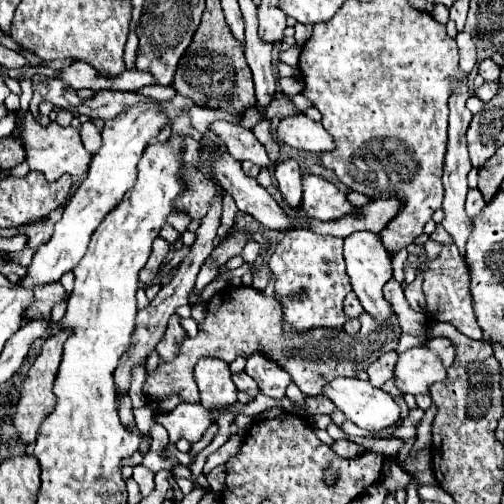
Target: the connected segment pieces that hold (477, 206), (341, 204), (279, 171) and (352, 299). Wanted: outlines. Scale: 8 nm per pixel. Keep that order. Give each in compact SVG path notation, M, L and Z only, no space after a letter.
M475 188L475 190L469 190L465 208L467 208L467 214L469 214L471 220L473 220L477 214L481 214L481 210L485 208L485 200L481 198L481 192L479 192L477 188Z
M303 176L303 200L301 200L301 210L309 218L317 220L333 220L341 218L341 214L355 212L347 198L345 192L337 190L331 182L327 182L321 176Z
M287 158L279 162L279 166L275 168L275 180L287 204L291 208L297 208L297 202L301 200L301 170L297 160Z
M351 292L351 294L345 298L345 314L347 314L349 318L357 318L361 312L363 312L363 308L361 308L357 296Z

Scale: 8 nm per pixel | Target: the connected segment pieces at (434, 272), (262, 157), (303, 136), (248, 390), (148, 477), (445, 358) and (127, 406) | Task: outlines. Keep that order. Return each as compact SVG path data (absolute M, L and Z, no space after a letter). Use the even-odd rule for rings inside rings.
M437 224L435 232L431 234L431 238L437 240L437 242L443 242L445 248L425 268L423 292L425 292L425 298L427 298L427 306L429 306L427 320L429 322L449 322L459 332L463 332L465 336L469 336L473 340L481 340L483 338L483 332L477 326L477 318L475 318L475 312L473 312L473 298L471 298L471 290L469 290L471 278L467 274L467 266L461 262L461 256L459 256L457 246L451 242L449 234L445 234L445 230L443 230L441 224Z
M213 122L213 126L209 126L209 132L219 136L229 154L239 162L251 160L257 166L271 166L265 146L253 136L251 130L241 128L233 122Z
M303 112L279 120L277 136L281 142L311 152L333 150L333 138L325 132L321 122L307 118Z
M245 370L233 372L231 378L233 378L233 382L235 382L235 386L237 386L239 392L245 392L245 394L249 394L249 396L257 396L257 394L259 394L259 388L257 388L255 380L253 380L249 374L245 374Z
M143 464L133 466L133 480L139 484L143 498L147 498L153 492L153 488L155 488L155 472L145 468Z
M431 338L423 346L429 348L431 352L435 352L441 358L441 362L443 362L445 368L449 368L453 364L455 352L453 352L453 346L451 346L451 342L447 338Z
M125 396L125 398L121 400L119 418L121 418L121 422L123 422L125 426L129 426L129 428L135 426L135 416L133 416L133 408L131 408L131 400L129 400L129 396Z

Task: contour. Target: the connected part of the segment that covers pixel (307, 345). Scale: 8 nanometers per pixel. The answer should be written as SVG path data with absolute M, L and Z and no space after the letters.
M227 286L217 292L207 302L207 318L199 322L197 338L185 338L177 358L173 362L159 362L155 374L147 376L143 392L149 398L165 398L167 394L181 394L185 402L199 402L199 390L195 384L193 368L199 358L213 356L233 362L237 356L251 356L261 350L285 370L289 370L293 382L307 394L317 396L325 382L331 382L339 376L355 376L359 370L365 370L381 354L397 348L401 338L399 316L391 314L389 320L375 320L371 314L361 314L361 332L347 336L339 328L329 330L309 330L309 334L281 332L283 314L281 304L275 296L263 296L251 286Z

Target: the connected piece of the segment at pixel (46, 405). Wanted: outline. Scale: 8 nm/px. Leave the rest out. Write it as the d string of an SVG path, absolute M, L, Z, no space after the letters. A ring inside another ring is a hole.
M65 330L49 336L45 342L43 342L43 348L39 352L39 356L35 358L33 366L29 368L27 372L27 378L23 382L23 388L21 388L21 398L19 398L19 404L17 404L17 412L13 416L13 424L19 432L19 436L23 438L23 442L27 444L33 444L35 438L37 438L37 430L41 426L41 422L51 414L51 410L55 408L57 404L57 396L53 394L53 384L55 384L55 378L57 378L57 370L59 370L59 364L61 364L61 356L63 356L63 344L65 344L65 338L69 334Z

